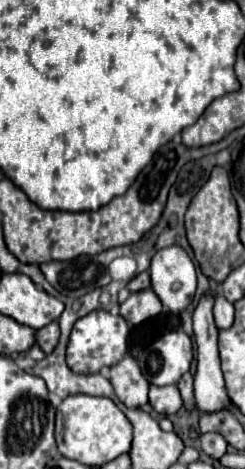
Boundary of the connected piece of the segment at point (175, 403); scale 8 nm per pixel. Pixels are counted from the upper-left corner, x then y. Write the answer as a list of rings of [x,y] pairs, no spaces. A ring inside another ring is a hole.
[[[175,384],[151,386],[149,404],[155,408],[155,412],[167,416],[167,414],[175,414],[183,406],[183,400],[181,400],[179,388],[175,388]]]

